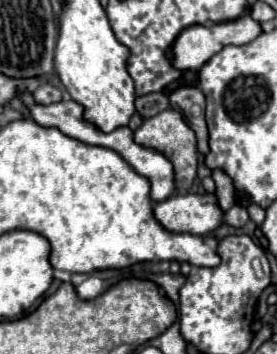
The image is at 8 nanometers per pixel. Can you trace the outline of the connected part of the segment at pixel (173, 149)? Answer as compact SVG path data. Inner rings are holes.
M167 108L163 112L147 118L143 122L143 126L135 130L135 142L139 142L141 146L151 146L151 148L167 154L167 158L171 158L171 162L175 166L177 192L187 192L191 188L191 184L197 176L197 138L195 138L195 132L183 120L181 112Z

